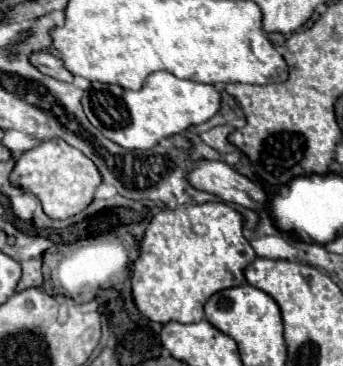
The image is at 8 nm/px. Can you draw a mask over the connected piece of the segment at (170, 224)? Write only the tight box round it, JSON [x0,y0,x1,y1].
[132,202,256,324]

